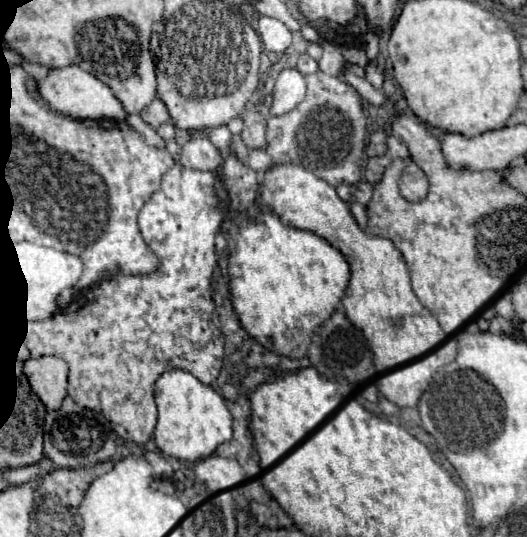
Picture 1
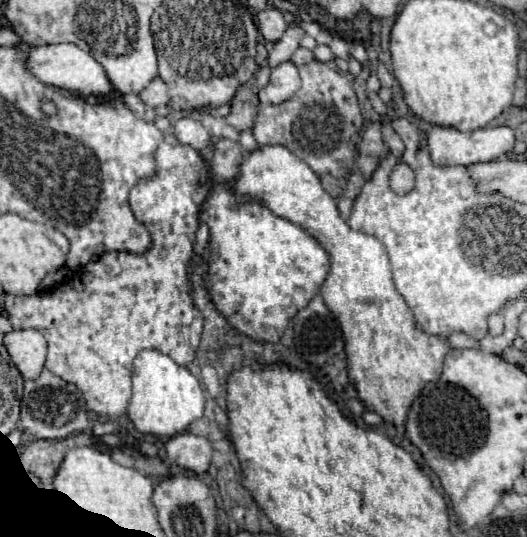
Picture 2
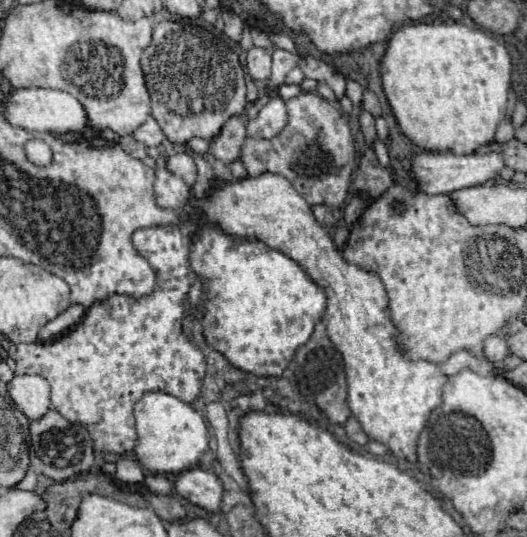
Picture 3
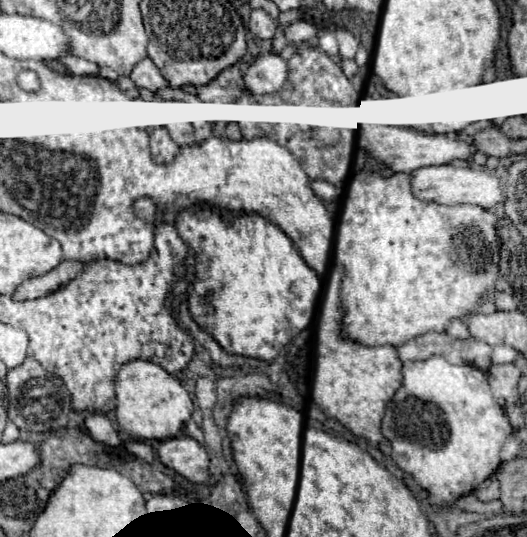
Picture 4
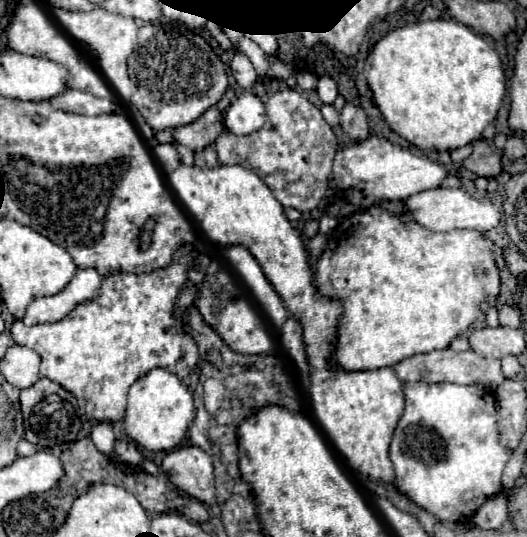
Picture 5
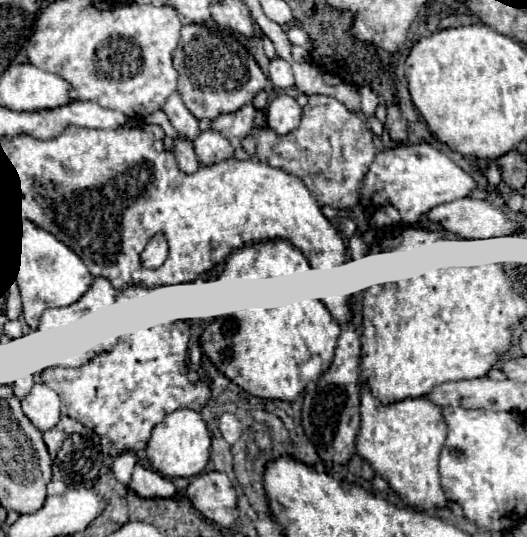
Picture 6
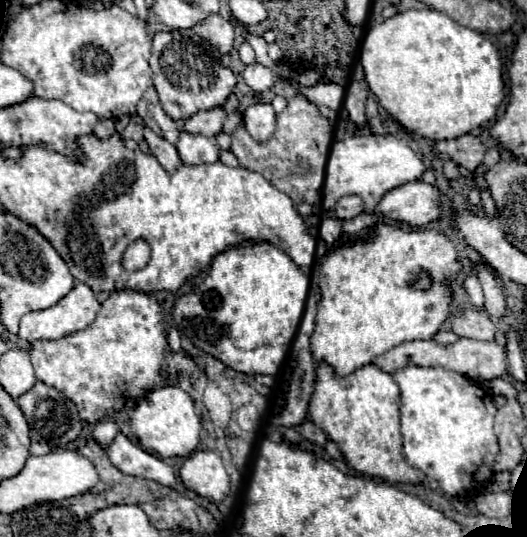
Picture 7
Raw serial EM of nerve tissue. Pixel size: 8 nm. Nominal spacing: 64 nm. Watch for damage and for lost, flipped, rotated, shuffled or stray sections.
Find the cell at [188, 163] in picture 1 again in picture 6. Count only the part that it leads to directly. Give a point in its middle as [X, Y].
[212, 148]

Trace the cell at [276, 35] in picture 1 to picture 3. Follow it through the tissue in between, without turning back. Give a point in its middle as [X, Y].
[258, 62]

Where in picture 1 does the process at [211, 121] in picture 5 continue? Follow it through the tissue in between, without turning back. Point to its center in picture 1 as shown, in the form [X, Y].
[255, 126]

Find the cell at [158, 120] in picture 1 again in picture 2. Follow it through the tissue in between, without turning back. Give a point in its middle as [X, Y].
[157, 94]

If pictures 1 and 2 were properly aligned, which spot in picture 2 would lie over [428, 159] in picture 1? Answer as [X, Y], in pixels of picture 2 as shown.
[417, 151]

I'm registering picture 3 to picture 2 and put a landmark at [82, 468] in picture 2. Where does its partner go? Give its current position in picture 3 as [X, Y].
[92, 510]

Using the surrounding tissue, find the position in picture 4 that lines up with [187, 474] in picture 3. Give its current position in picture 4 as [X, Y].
[169, 442]

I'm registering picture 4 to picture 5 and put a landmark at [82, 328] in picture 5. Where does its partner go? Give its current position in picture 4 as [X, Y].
[68, 311]

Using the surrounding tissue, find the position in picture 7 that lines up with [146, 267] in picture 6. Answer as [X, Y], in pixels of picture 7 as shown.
[129, 268]

